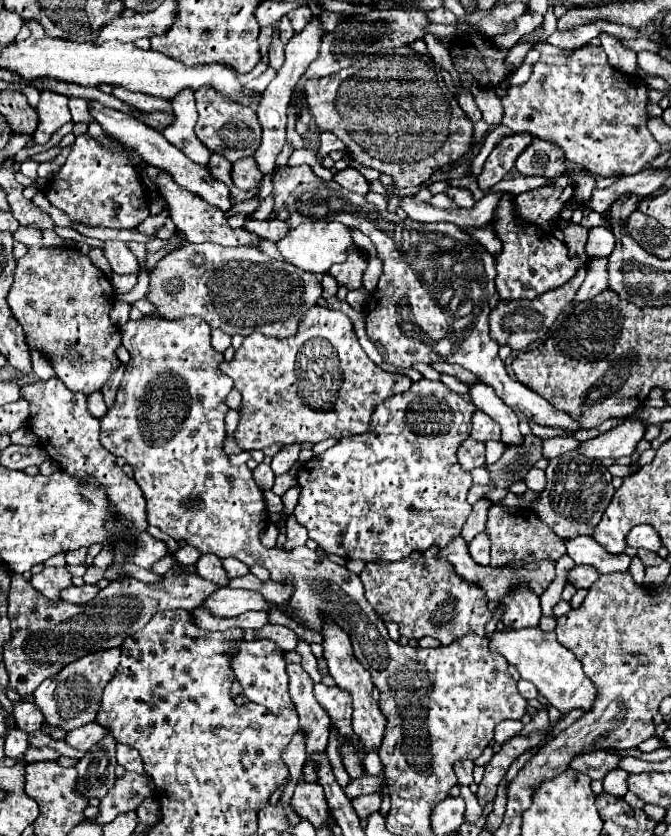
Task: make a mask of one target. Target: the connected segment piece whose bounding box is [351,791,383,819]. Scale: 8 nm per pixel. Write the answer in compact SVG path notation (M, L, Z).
M377 791L377 793L371 793L371 795L357 797L357 799L353 799L351 803L353 803L353 807L355 807L357 815L365 819L369 813L373 813L373 811L379 811L381 799L383 799L383 793L379 793L379 791Z

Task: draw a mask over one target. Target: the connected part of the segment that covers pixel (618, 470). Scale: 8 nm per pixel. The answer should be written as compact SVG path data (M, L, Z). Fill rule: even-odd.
M632 463L629 465L618 465L614 464L608 467L609 472L613 477L621 477L624 478L635 471L637 471L640 466L637 463Z

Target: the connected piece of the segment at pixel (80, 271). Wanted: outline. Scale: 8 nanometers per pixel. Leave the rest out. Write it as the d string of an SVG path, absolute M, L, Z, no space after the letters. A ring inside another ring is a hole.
M19 227L13 235L39 235L39 239L27 241L27 253L17 261L15 281L7 293L7 303L25 331L27 343L45 353L57 373L57 377L71 389L83 395L91 395L91 391L99 391L103 383L113 375L119 367L119 359L115 357L115 349L121 345L121 331L109 321L109 311L113 307L115 291L109 279L91 263L87 255L77 249L65 247L45 247L41 243L41 231L33 227Z

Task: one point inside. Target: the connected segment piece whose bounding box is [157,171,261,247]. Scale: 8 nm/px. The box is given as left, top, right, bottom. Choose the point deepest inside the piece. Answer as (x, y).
(200, 222)

